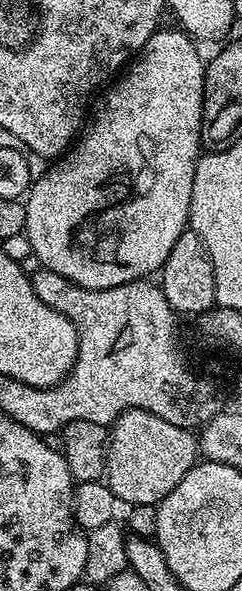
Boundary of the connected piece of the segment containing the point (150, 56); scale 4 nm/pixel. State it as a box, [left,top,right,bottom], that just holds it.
[24,27,206,290]

